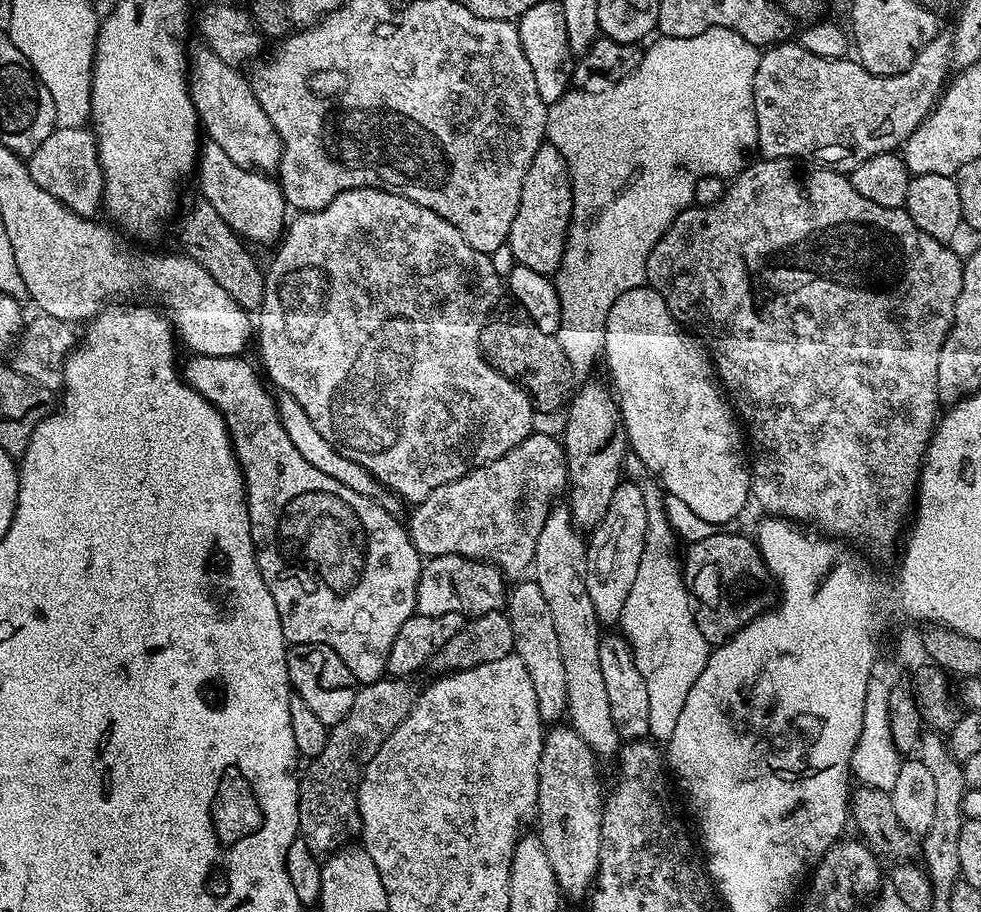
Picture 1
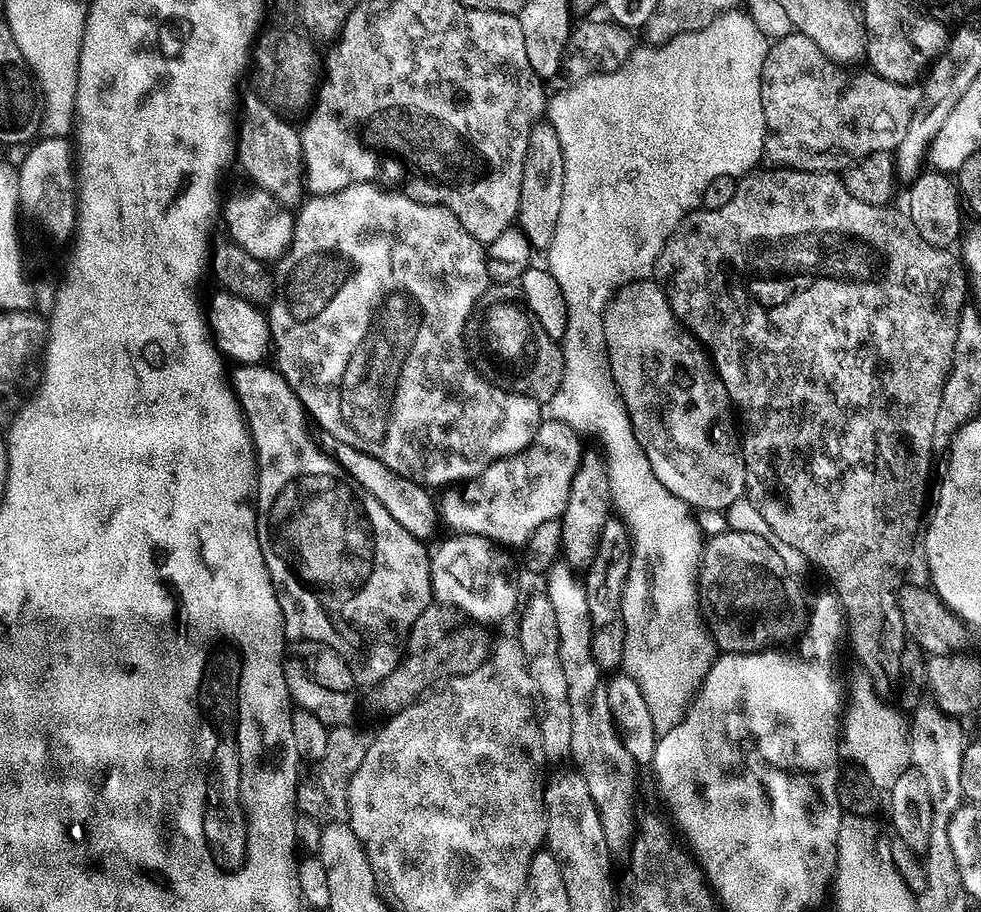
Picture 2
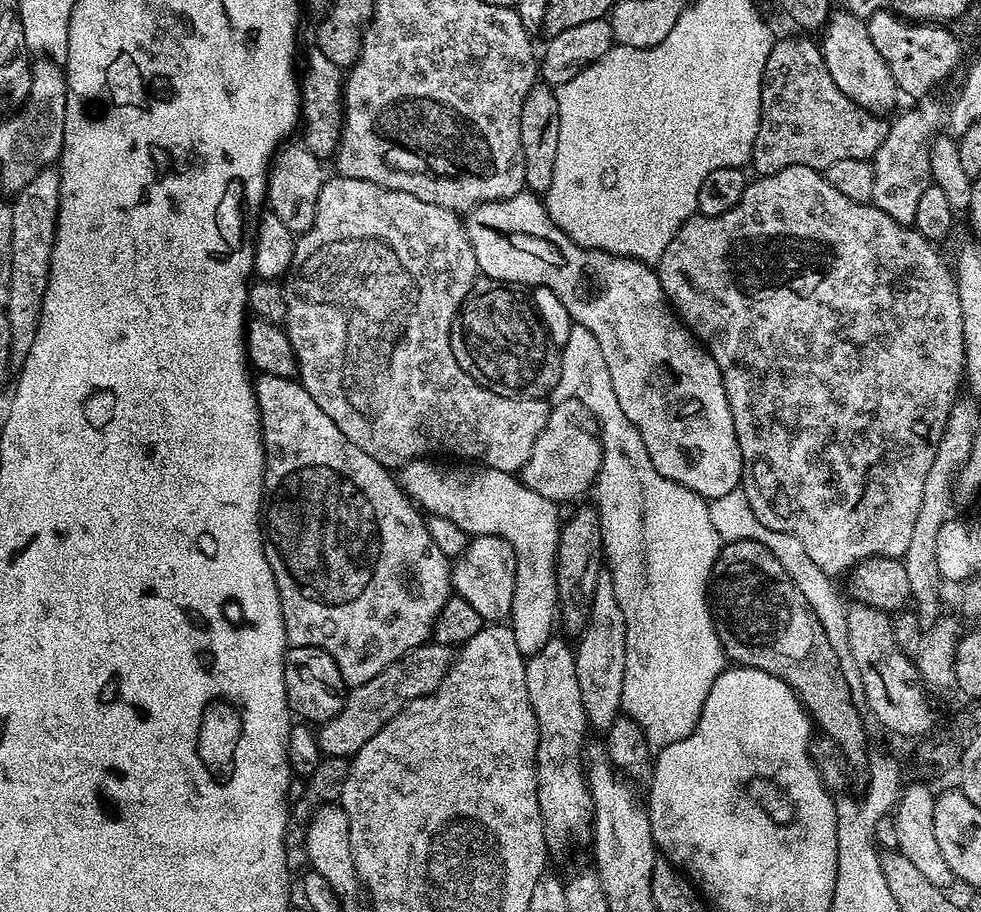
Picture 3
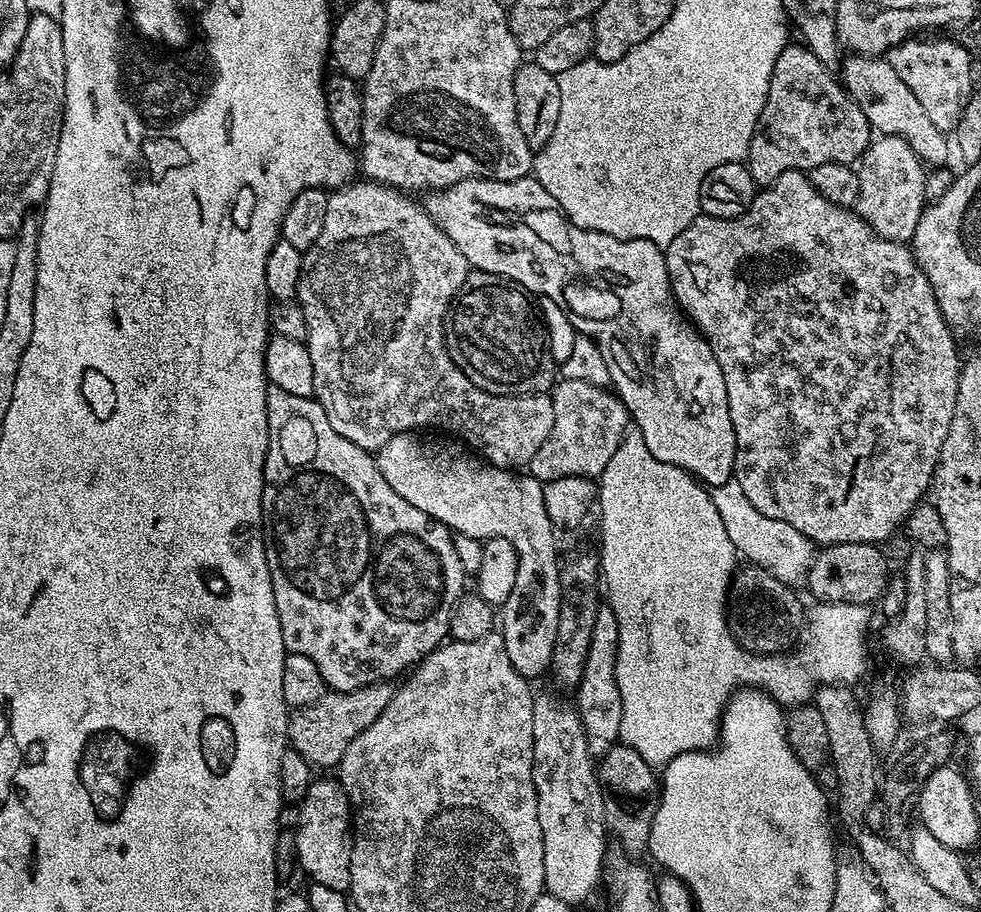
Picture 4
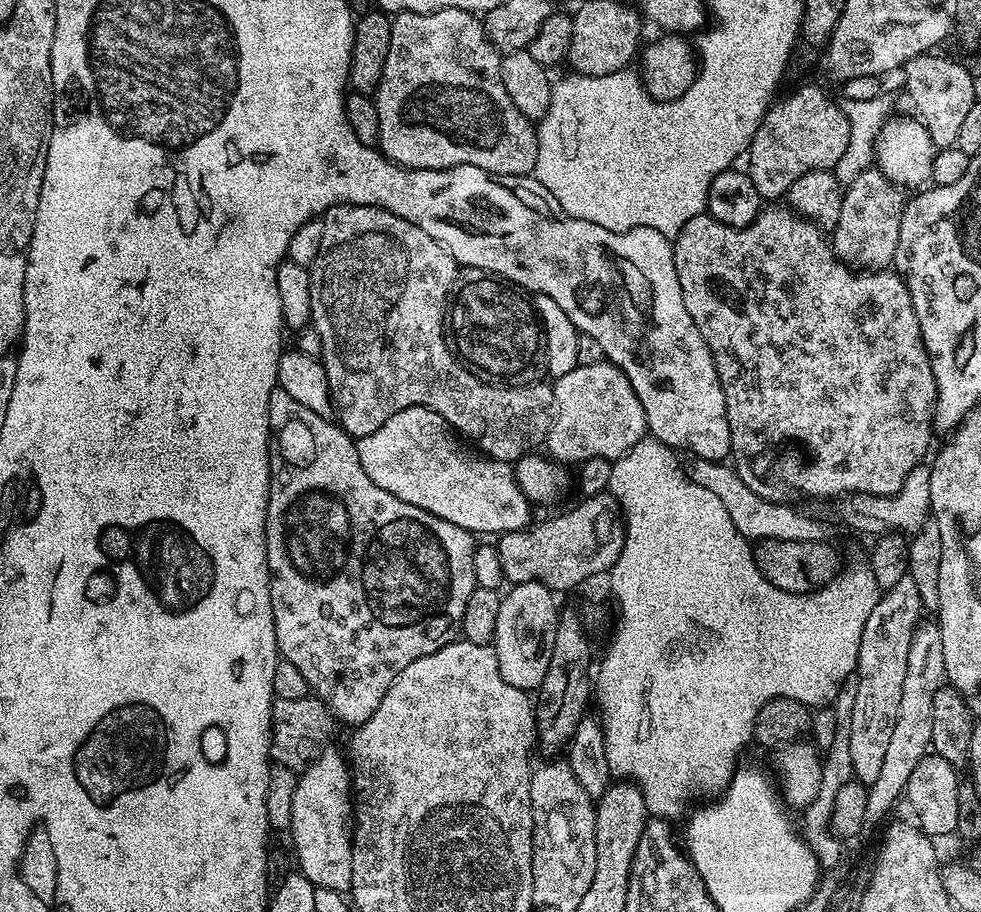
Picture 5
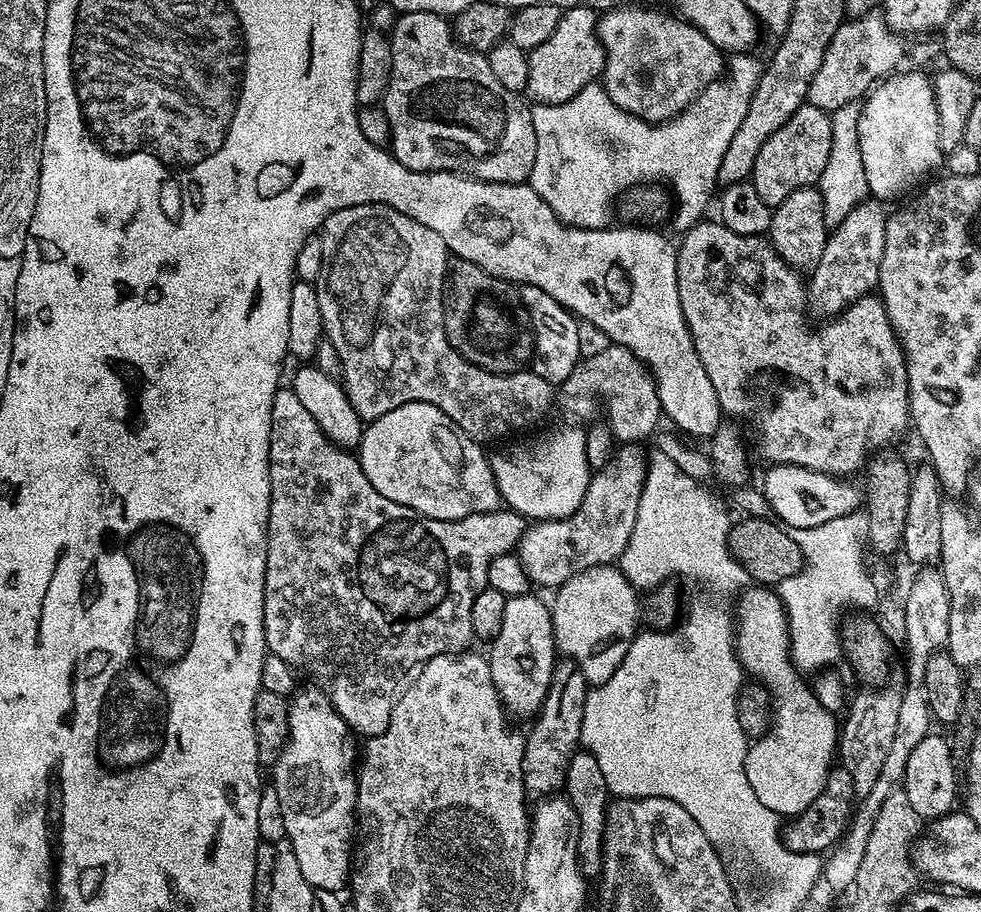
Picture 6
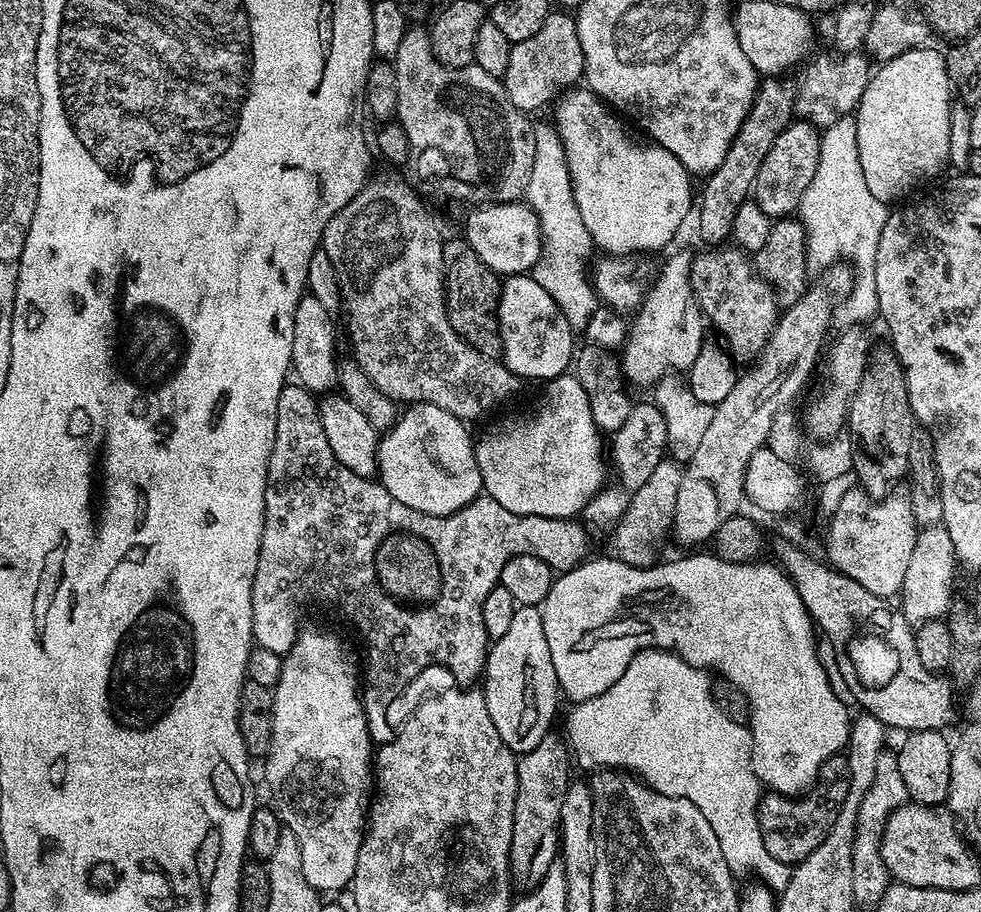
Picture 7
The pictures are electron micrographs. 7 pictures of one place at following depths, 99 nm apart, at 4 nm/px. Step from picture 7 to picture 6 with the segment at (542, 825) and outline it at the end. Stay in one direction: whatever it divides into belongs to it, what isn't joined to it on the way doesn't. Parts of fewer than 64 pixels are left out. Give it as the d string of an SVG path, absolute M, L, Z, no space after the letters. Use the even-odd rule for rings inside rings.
M561 659L552 671L548 696L531 721L532 729L527 729L524 737L524 790L529 797L543 798L563 789L570 758L581 747L582 713L586 710L589 687L587 678L572 660Z

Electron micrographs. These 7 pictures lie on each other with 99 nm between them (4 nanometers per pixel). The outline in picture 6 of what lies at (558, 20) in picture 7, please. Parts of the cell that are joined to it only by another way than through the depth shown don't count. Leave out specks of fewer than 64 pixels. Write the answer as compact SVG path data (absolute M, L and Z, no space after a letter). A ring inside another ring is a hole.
M566 8L560 13L560 21L554 34L542 42L542 46L531 49L528 52L528 75L527 95L533 96L536 104L561 104L574 94L578 94L588 84L599 81L604 71L604 47L600 41L600 35L596 32L598 12L595 8Z

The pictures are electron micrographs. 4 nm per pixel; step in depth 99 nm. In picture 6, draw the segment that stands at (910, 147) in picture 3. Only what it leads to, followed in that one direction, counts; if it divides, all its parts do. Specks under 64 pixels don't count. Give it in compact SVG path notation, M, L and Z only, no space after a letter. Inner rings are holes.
M866 198L861 204L854 206L854 210L850 210L840 224L829 231L826 250L822 250L822 258L806 284L811 311L813 313L816 311L820 318L837 316L839 312L850 307L855 300L860 300L877 291L882 266L882 246L886 246L886 222L889 218L889 213L884 212L884 208L885 205L881 201Z

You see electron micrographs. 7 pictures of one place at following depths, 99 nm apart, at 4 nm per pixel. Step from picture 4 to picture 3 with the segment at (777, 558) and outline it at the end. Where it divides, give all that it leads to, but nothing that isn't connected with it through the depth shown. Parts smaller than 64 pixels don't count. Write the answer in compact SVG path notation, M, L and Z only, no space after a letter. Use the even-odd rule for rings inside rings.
M743 487L732 490L729 494L724 494L721 498L709 501L708 513L710 522L714 525L714 530L718 531L721 541L758 541L782 563L790 578L802 590L806 602L810 602L810 610L818 614L818 622L822 622L822 630L826 630L826 638L830 638L830 647L834 649L834 654L840 659L840 669L842 678L846 678L846 686L850 686L852 696L858 702L864 699L864 687L862 686L862 670L858 670L858 662L854 662L854 654L850 654L850 634L846 626L849 605L844 604L842 597L836 593L833 579L820 566L814 564L810 559L810 554L803 549L802 542L790 534L782 534L781 531L770 530L760 522L757 515L750 508L749 499Z

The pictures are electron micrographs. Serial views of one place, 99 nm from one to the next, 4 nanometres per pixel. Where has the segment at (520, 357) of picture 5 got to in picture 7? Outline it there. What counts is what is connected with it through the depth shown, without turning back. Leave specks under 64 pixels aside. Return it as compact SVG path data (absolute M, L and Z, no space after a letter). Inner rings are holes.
M445 239L442 250L444 263L444 305L448 311L450 326L474 350L485 354L500 351L500 327L498 326L498 302L500 301L501 277L474 250L467 240Z

